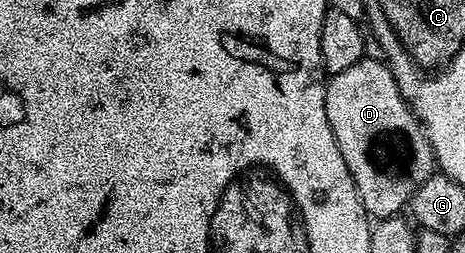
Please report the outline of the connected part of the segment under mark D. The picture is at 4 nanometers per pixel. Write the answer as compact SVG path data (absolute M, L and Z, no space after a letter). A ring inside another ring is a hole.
M363 57L325 84L327 124L331 124L343 160L347 160L365 213L373 220L400 215L419 184L435 173L433 149L424 126L403 100L388 65L377 58Z

